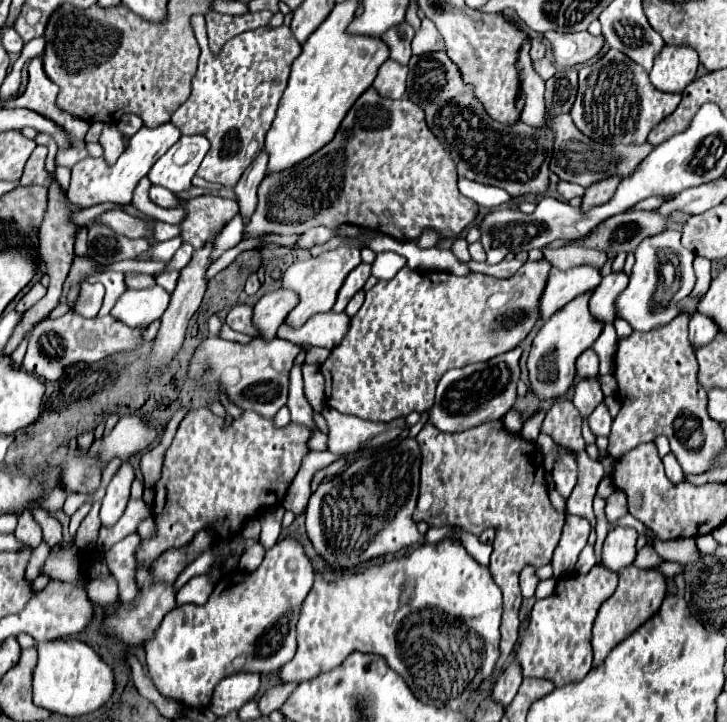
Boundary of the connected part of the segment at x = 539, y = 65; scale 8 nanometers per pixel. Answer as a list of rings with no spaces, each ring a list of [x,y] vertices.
[[[540,59],[540,61],[534,61],[534,69],[536,73],[544,79],[544,81],[550,79],[554,73],[556,73],[556,67],[548,61],[548,59]]]

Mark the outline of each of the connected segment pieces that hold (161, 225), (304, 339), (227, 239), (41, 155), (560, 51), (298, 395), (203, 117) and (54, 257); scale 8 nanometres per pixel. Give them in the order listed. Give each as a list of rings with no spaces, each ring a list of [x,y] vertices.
[[[145,220],[145,222],[153,228],[153,239],[156,241],[166,241],[180,235],[181,229],[178,225],[171,225],[162,221]]]
[[[328,311],[308,319],[300,329],[284,329],[284,325],[280,325],[278,337],[304,347],[334,349],[344,339],[348,329],[350,329],[350,317],[346,313]]]
[[[236,215],[236,217],[216,235],[214,245],[212,245],[212,249],[210,249],[212,261],[216,261],[226,249],[230,249],[230,247],[234,247],[234,245],[238,245],[238,243],[242,241],[242,237],[240,237],[240,231],[242,231],[242,229],[244,229],[244,225],[242,225],[242,221],[240,221],[240,215]]]
[[[37,145],[36,149],[32,151],[26,167],[24,167],[24,173],[22,173],[22,179],[20,179],[20,185],[44,185],[44,187],[50,187],[56,179],[52,177],[52,173],[46,171],[44,167],[44,161],[48,154],[48,149],[44,145]]]
[[[548,31],[544,33],[544,37],[552,43],[556,65],[566,67],[566,69],[590,61],[606,45],[604,35],[596,37],[596,35],[590,35],[588,31],[578,31],[578,33]]]
[[[294,365],[294,369],[290,371],[290,393],[288,393],[286,407],[290,409],[290,423],[298,423],[298,425],[306,425],[306,427],[314,429],[314,425],[316,425],[314,409],[304,395],[300,365]]]
[[[202,15],[192,17],[192,27],[200,45],[200,63],[192,79],[190,97],[174,111],[172,123],[182,135],[206,133],[210,139],[210,151],[204,157],[198,177],[234,187],[254,157],[248,153],[248,143],[256,143],[256,153],[264,147],[264,135],[274,121],[278,101],[286,89],[290,65],[300,55],[302,47],[292,37],[290,27],[260,27],[246,31],[230,39],[220,55],[212,55],[208,49],[206,23]]]
[[[52,185],[52,189],[48,189],[48,213],[46,213],[46,217],[44,217],[44,223],[40,225],[40,253],[42,253],[44,261],[48,263],[48,269],[46,269],[46,271],[48,271],[48,277],[50,277],[48,293],[46,293],[46,297],[42,297],[40,303],[36,303],[30,311],[26,311],[22,323],[16,327],[14,335],[10,337],[10,341],[6,343],[6,347],[2,349],[2,353],[12,353],[12,351],[20,345],[22,337],[26,335],[26,331],[28,331],[38,319],[42,319],[44,315],[48,315],[48,313],[56,307],[56,303],[58,303],[58,299],[60,299],[62,283],[64,283],[64,279],[66,279],[66,275],[68,275],[68,269],[70,269],[70,263],[72,263],[72,257],[74,257],[74,233],[76,233],[76,225],[68,221],[68,213],[70,213],[70,211],[64,207],[64,203],[66,203],[66,197],[62,195],[62,191],[60,191],[56,185]]]

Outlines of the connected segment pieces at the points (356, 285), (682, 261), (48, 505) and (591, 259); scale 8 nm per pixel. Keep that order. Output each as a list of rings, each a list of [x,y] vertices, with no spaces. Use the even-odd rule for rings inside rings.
[[[360,263],[356,269],[350,271],[350,275],[346,277],[340,293],[338,293],[338,299],[336,299],[336,305],[332,307],[334,311],[344,311],[348,301],[354,297],[356,291],[360,291],[366,283],[366,279],[370,277],[370,265],[368,263]]]
[[[664,231],[656,237],[648,237],[636,249],[636,263],[632,269],[632,277],[628,289],[616,301],[616,315],[624,317],[634,329],[648,331],[660,325],[666,325],[678,315],[676,303],[692,293],[696,277],[692,269],[694,253],[684,249],[680,243],[678,231]]]
[[[57,481],[41,507],[49,513],[56,512],[63,507],[66,498],[66,491],[62,488],[60,482]]]
[[[564,245],[558,249],[542,249],[544,257],[560,271],[568,271],[580,265],[592,265],[596,269],[602,269],[608,261],[604,251],[596,251],[596,249],[586,249],[586,247],[578,247],[578,245]]]

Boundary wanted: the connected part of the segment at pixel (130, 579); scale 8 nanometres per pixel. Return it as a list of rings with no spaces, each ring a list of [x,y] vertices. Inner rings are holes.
[[[128,535],[106,551],[110,573],[114,575],[120,587],[120,601],[134,601],[140,595],[140,589],[136,583],[136,571],[138,571],[136,549],[140,547],[140,541],[142,541],[140,535]]]

